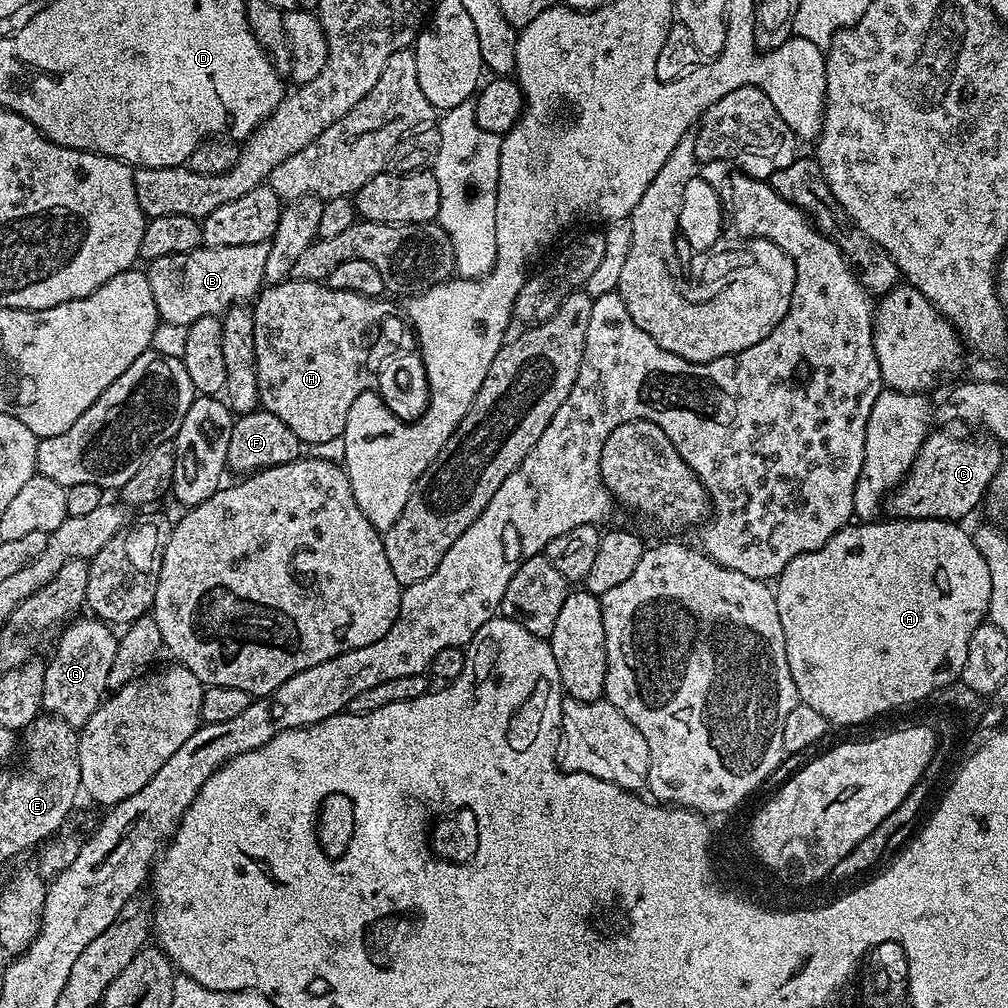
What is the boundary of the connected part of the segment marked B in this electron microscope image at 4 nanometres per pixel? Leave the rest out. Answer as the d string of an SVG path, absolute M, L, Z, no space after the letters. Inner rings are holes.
M268 244L201 246L151 261L146 275L154 294L157 317L166 323L190 325L203 316L223 313L237 302L251 301L265 287L268 250Z

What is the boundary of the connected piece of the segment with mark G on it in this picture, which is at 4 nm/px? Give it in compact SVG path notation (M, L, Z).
M99 618L91 619L77 619L69 623L59 633L61 636L56 644L56 653L53 654L52 661L48 660L46 664L45 690L41 700L43 711L59 716L73 726L84 725L90 714L94 714L94 710L98 710L105 699L109 691L110 670L114 666L114 658L120 645L117 633L112 633L115 631L109 625Z

